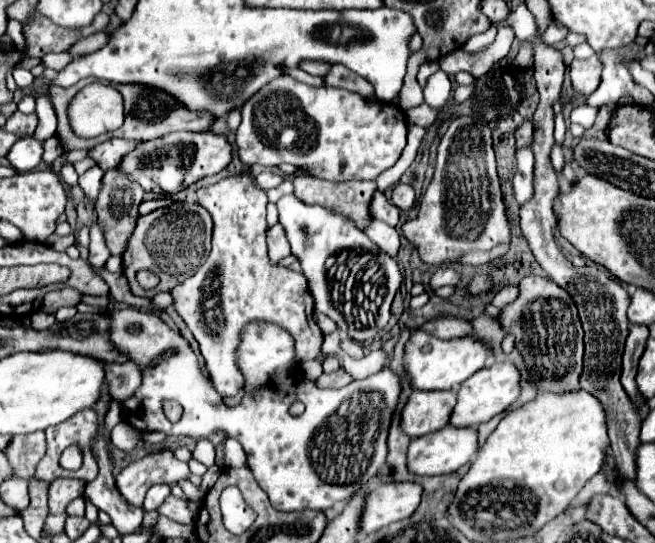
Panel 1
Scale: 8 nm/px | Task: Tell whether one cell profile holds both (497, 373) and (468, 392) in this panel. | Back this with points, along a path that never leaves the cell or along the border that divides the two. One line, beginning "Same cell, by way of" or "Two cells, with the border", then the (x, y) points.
Same cell, by way of (489, 393)

